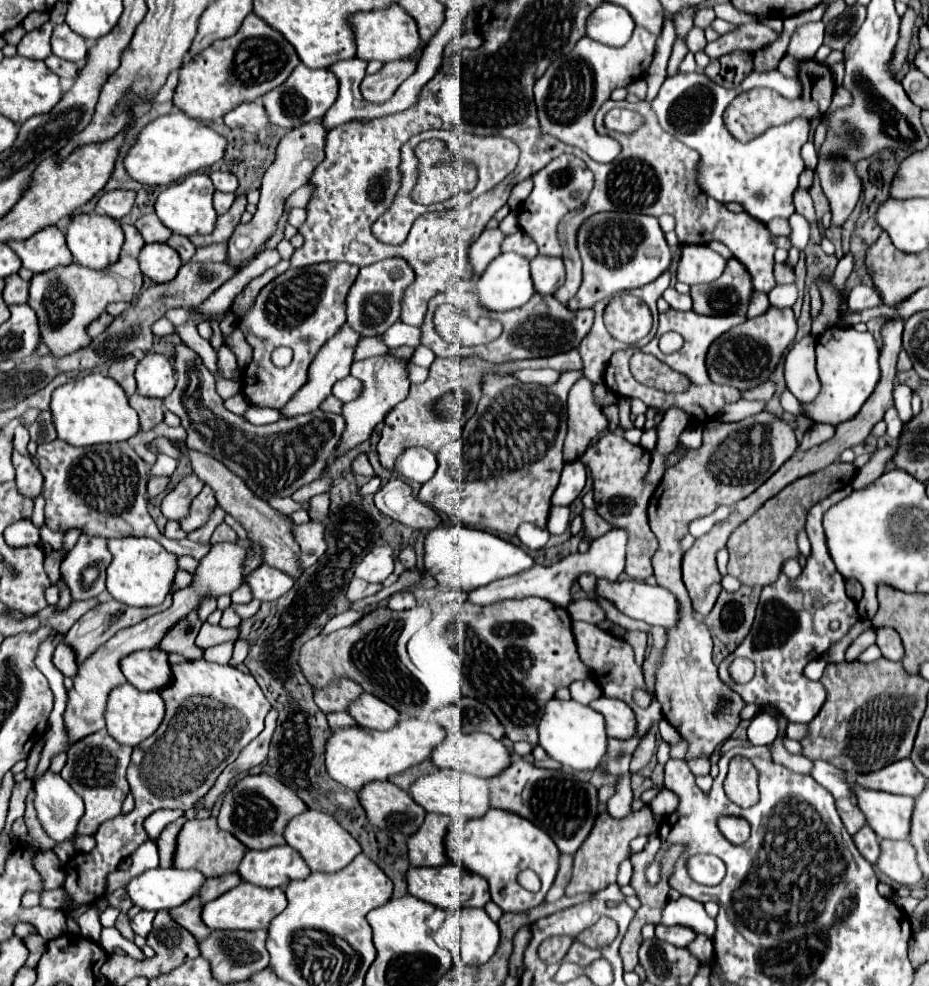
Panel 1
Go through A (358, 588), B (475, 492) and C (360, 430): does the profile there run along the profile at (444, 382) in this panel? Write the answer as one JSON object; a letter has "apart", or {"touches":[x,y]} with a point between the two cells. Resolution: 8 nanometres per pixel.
{"A":"apart","B":{"touches":[481,394]},"C":{"touches":[397,403]}}

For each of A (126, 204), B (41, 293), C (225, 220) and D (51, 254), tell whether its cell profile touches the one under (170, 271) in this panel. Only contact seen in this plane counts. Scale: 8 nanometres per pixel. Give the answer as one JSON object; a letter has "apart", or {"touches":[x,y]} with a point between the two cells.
{"A":"apart","B":{"touches":[138,260]},"C":"apart","D":"apart"}

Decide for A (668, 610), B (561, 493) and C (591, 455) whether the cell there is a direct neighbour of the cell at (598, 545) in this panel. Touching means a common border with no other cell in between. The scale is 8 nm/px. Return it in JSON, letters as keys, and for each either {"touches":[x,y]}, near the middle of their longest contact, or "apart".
{"A":{"touches":[607,580]},"B":"apart","C":{"touches":[626,545]}}

